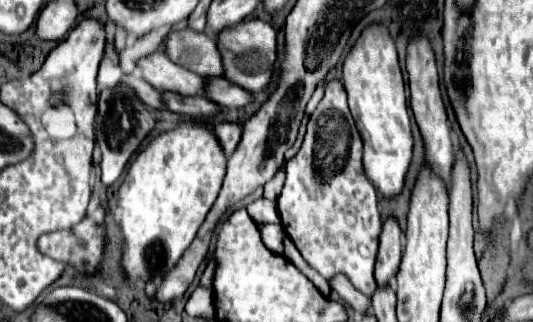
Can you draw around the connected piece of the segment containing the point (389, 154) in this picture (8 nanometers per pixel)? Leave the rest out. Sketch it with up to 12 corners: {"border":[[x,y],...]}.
{"border":[[370,24],[342,66],[364,168],[396,196],[412,126],[396,44]]}

